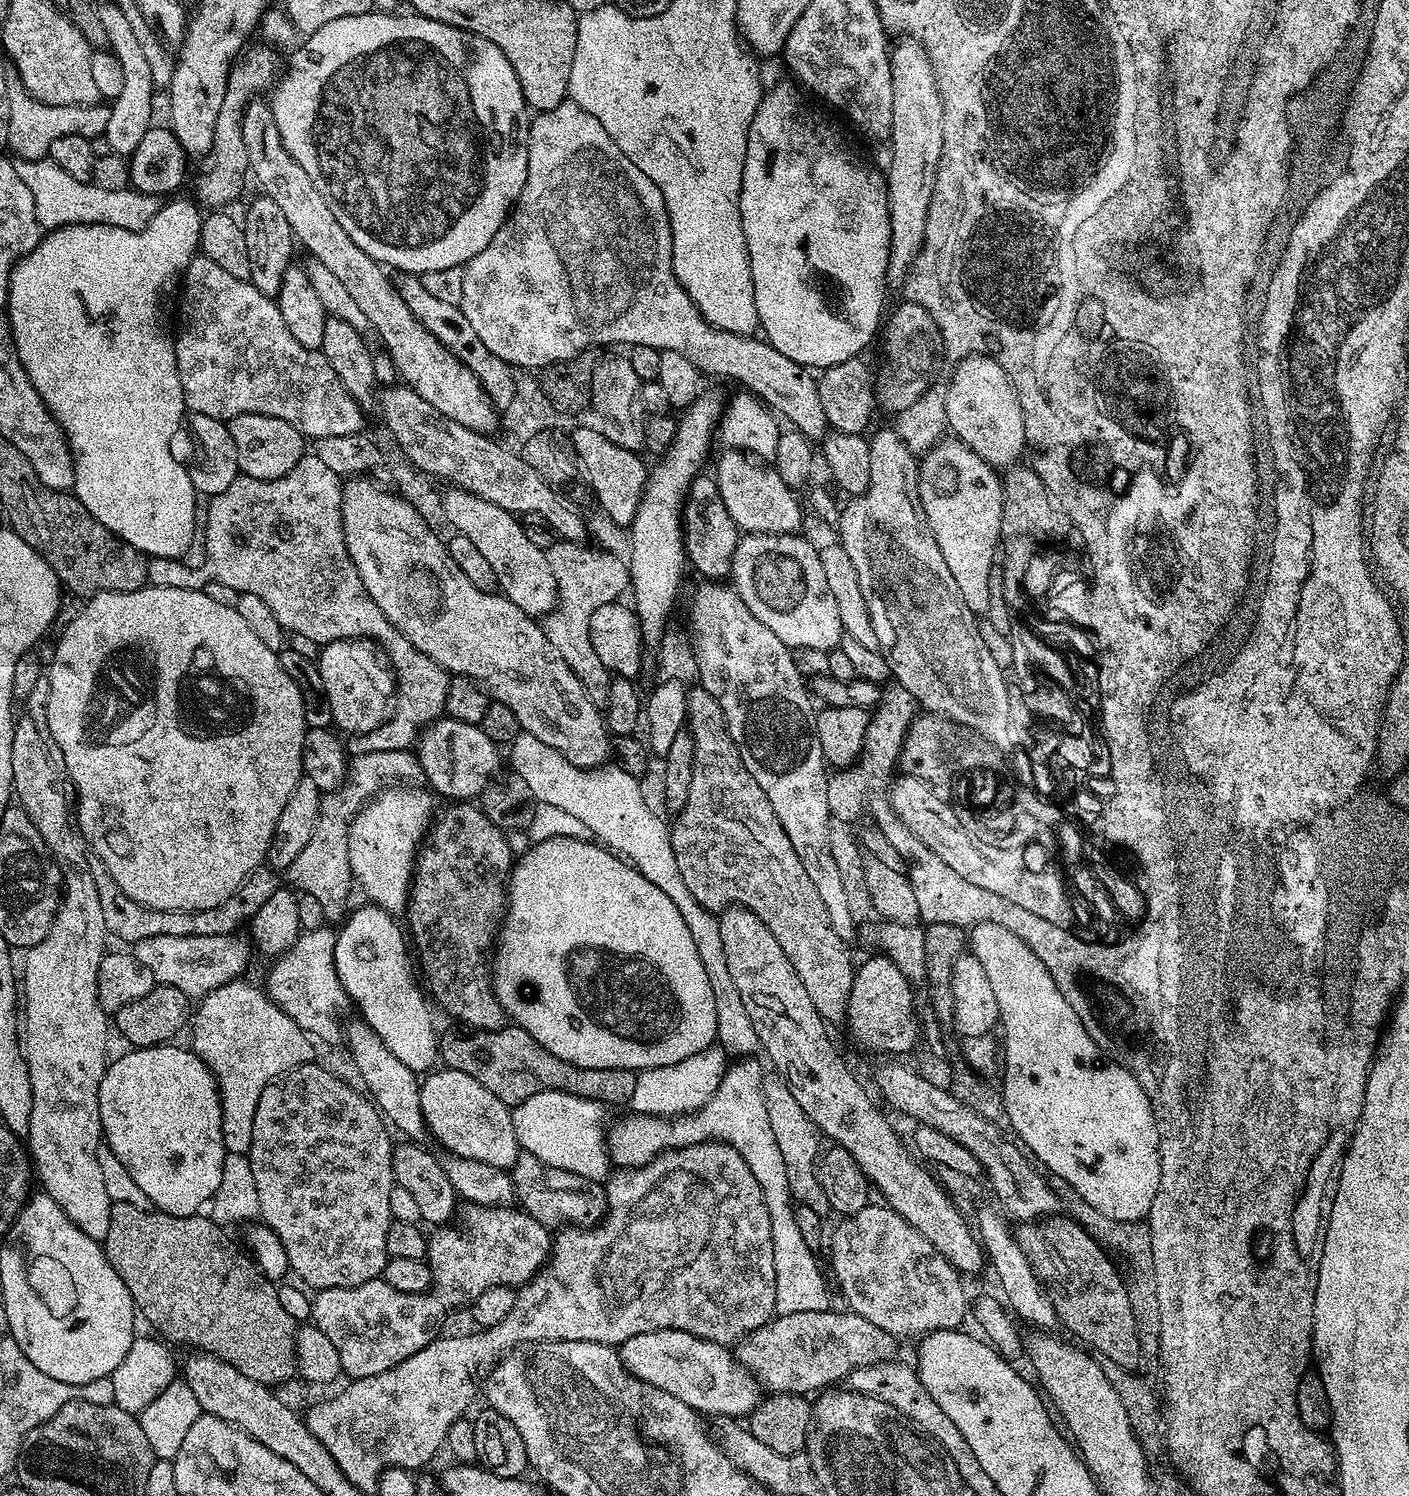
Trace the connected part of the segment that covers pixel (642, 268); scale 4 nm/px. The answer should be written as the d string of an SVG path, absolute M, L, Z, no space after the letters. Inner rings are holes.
M565 102L554 106L554 110L546 110L531 117L528 126L528 169L526 170L526 186L522 186L522 194L516 199L516 204L512 211L508 213L508 219L490 238L490 246L482 250L473 260L469 260L463 265L464 277L462 278L462 298L459 304L461 310L466 314L466 319L474 326L475 333L482 338L482 343L496 354L498 358L504 359L513 369L519 368L536 368L543 370L549 364L560 364L563 360L572 360L581 352L595 349L595 344L624 344L623 346L654 346L659 352L674 350L678 354L683 354L685 358L690 358L694 366L705 377L708 376L725 376L728 380L737 380L740 386L743 386L752 395L764 401L769 409L777 417L789 420L791 427L800 432L807 440L813 442L823 441L828 435L828 419L826 410L822 410L822 398L818 394L818 380L809 369L803 364L794 362L794 358L786 358L786 354L781 354L779 350L774 350L774 346L769 344L763 338L753 338L751 335L739 336L733 332L724 332L720 328L714 328L699 310L696 309L696 303L686 294L686 290L678 282L674 270L672 269L672 231L670 230L670 220L668 211L664 205L662 194L622 150L606 134L606 126L594 118L582 106Z

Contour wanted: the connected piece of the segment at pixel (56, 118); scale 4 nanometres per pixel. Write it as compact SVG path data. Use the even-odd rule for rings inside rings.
M18 78L8 81L8 142L7 147L16 151L21 160L43 160L47 157L50 146L66 134L78 134L82 138L95 141L103 137L106 122L110 122L110 107L100 102L95 106L62 106L47 104L36 100L24 89ZM97 136L97 137L96 137Z

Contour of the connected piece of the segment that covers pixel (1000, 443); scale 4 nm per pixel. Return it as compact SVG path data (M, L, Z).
M973 354L955 365L952 377L946 380L948 389L944 395L943 419L953 437L962 441L978 458L997 470L1015 465L1020 451L1026 448L1026 426L1022 406L1016 397L1014 386L993 356Z

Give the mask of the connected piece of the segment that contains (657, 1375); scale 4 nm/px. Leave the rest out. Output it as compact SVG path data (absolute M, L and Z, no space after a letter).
M659 1328L646 1334L634 1334L634 1338L619 1345L618 1351L628 1373L637 1376L642 1382L650 1382L650 1386L658 1386L658 1390L666 1390L666 1394L686 1402L686 1406L704 1416L714 1414L736 1416L732 1418L747 1417L756 1408L762 1396L762 1389L756 1377L747 1372L743 1365L738 1364L729 1347L698 1338L694 1334L686 1334L686 1330Z

